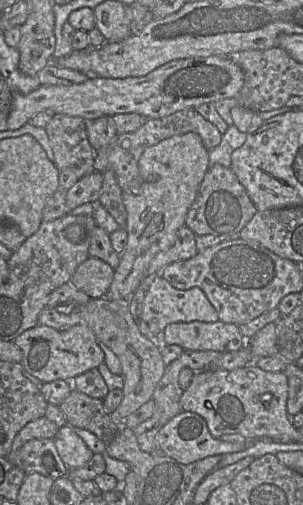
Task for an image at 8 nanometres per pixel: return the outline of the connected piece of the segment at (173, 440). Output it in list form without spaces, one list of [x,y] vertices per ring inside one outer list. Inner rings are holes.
[[[184,410],[169,420],[159,430],[156,440],[157,448],[161,453],[184,465],[209,456],[239,452],[249,445],[247,440],[245,443],[229,443],[214,438],[203,417],[197,413]]]

